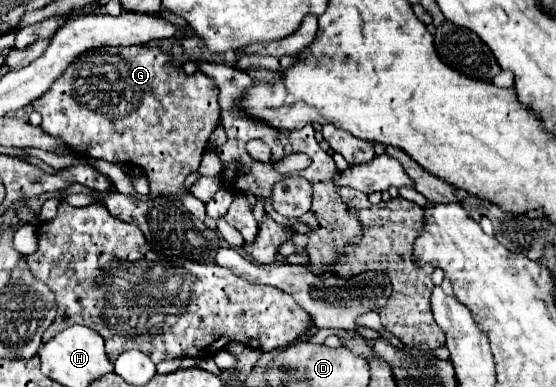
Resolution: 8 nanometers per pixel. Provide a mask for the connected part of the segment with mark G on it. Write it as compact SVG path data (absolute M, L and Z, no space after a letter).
M128 46L128 48L100 48L100 50L90 50L84 52L82 56L78 56L68 68L66 72L50 86L50 90L46 94L42 94L38 100L34 100L34 110L42 114L42 128L44 132L48 132L50 136L56 136L58 140L62 140L70 150L74 150L76 154L82 156L92 156L92 158L102 158L108 162L122 162L122 164L132 164L138 166L142 170L146 170L148 182L150 182L150 196L158 198L158 196L186 196L190 194L190 190L184 186L184 178L198 170L200 160L204 156L204 150L208 148L208 138L214 132L214 128L220 124L220 108L218 108L218 88L216 84L204 76L200 70L196 70L192 76L188 76L180 66L170 66L168 64L170 56L164 54L160 48L144 48L144 46Z

